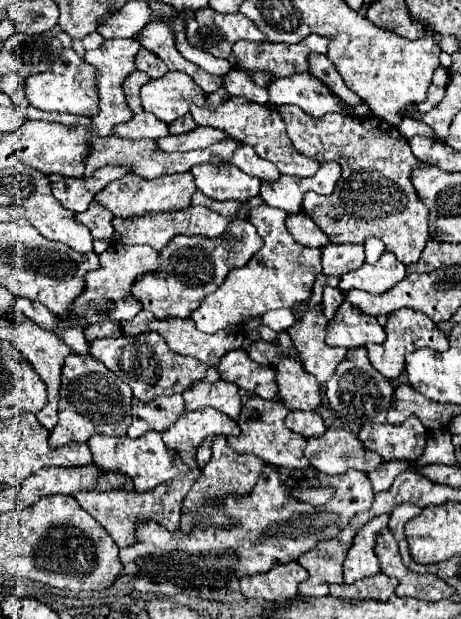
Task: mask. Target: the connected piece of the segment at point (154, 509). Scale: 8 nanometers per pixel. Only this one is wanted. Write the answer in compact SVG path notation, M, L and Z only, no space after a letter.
M190 469L188 473L184 473L184 477L174 477L172 481L158 485L152 491L146 493L136 493L136 491L80 491L74 495L74 499L80 503L80 507L90 513L114 539L114 543L118 547L128 547L136 543L136 523L142 521L156 521L160 523L164 529L168 531L176 531L178 521L180 521L180 509L182 509L182 501L188 493L188 489L192 487L192 483L196 481L196 477L200 475L198 469Z

